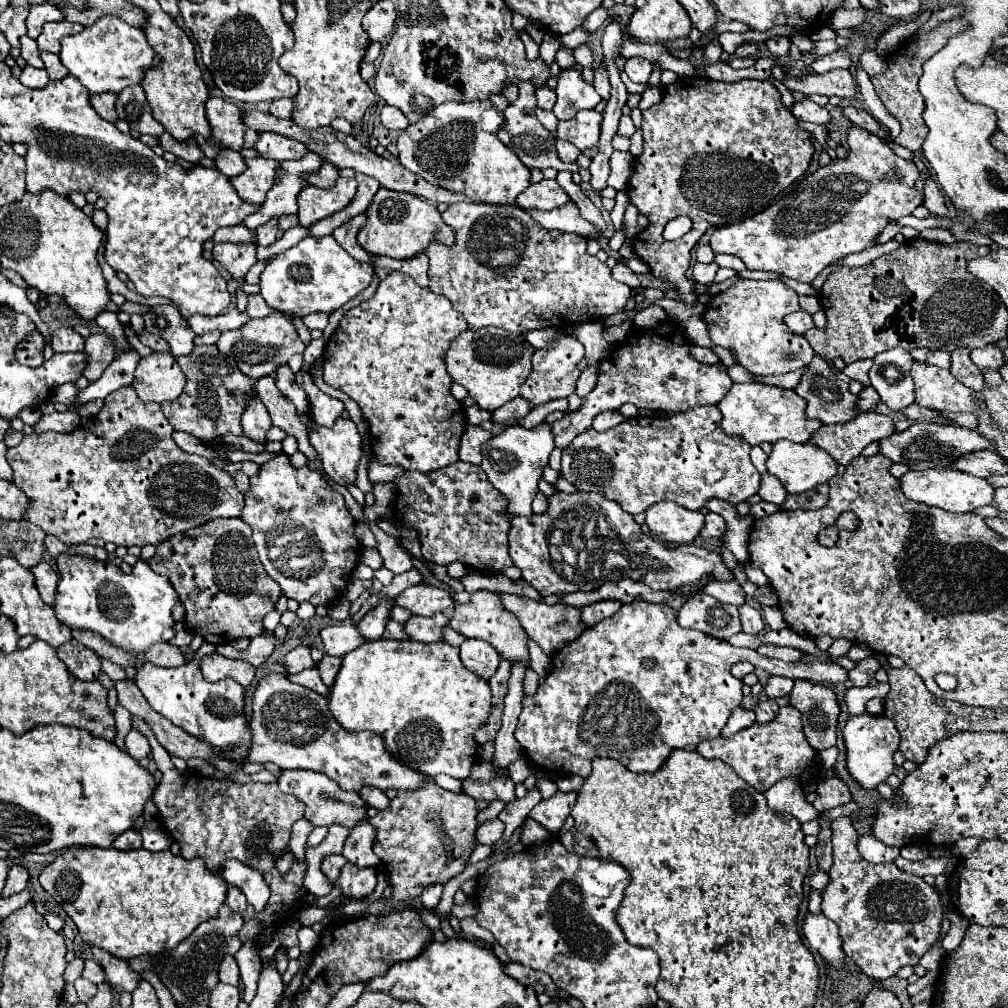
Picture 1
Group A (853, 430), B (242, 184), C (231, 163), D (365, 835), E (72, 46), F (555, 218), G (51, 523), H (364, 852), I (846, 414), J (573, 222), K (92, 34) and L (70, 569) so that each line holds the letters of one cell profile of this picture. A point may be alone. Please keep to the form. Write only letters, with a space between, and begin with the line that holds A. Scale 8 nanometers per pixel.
A
B
C
D H
E K
F J
G
I
L

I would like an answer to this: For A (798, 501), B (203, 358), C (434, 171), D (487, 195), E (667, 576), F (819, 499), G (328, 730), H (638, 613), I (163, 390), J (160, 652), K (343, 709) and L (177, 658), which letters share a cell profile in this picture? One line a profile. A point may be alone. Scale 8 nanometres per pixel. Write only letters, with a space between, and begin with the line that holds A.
A F
B
C D
E
G
H
I
J L
K

